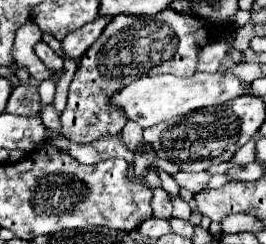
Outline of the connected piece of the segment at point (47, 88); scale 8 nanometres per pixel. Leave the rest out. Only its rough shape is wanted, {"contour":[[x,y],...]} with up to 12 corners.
{"contour":[[46,79],[38,85],[42,105],[54,99],[56,83]]}

